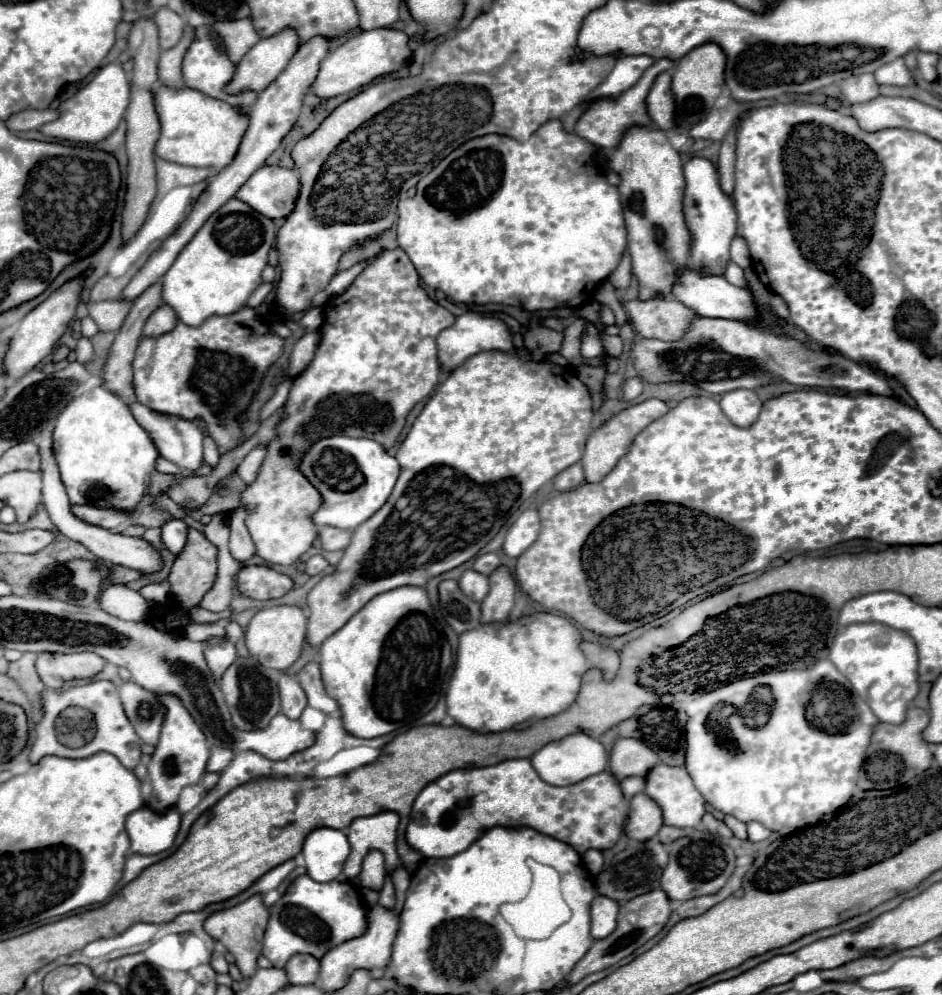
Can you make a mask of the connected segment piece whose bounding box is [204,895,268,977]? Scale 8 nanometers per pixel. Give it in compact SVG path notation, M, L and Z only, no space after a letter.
M252 895L250 899L230 907L230 909L222 909L212 913L206 921L204 921L204 929L210 937L214 937L216 941L220 941L236 959L238 969L242 971L244 977L252 977L252 973L256 971L256 959L260 955L262 949L262 937L264 937L264 929L268 923L268 907L264 907L262 903L262 895Z

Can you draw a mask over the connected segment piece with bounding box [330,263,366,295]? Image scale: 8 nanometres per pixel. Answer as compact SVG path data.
M358 263L358 265L350 267L348 271L342 271L342 273L334 275L334 279L330 281L330 295L342 295L352 285L352 281L360 275L360 271L364 269L364 265L366 263Z

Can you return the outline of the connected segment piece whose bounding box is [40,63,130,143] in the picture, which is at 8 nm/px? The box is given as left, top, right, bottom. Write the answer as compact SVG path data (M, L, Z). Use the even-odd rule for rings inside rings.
M110 63L98 69L94 79L78 89L70 99L58 105L58 119L40 127L46 137L64 139L64 141L80 141L80 143L96 143L106 139L122 121L122 115L130 103L130 81L120 63Z

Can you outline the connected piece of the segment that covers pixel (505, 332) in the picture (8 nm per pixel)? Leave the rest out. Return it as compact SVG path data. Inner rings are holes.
M472 310L456 317L454 325L444 329L438 335L436 345L438 345L438 363L448 373L454 371L456 367L460 367L468 357L478 355L482 351L504 351L504 353L514 353L516 351L516 347L512 343L512 337L510 337L510 331L503 321L500 321L498 317L486 317Z

